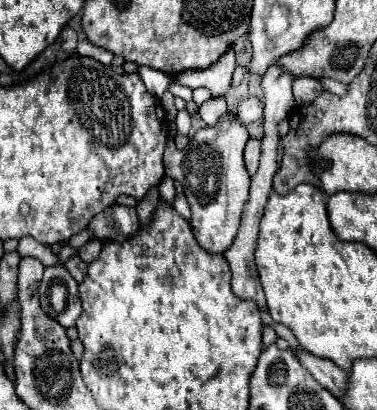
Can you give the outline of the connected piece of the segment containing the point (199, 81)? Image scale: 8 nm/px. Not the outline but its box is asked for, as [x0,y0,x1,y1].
[177,48,235,96]

